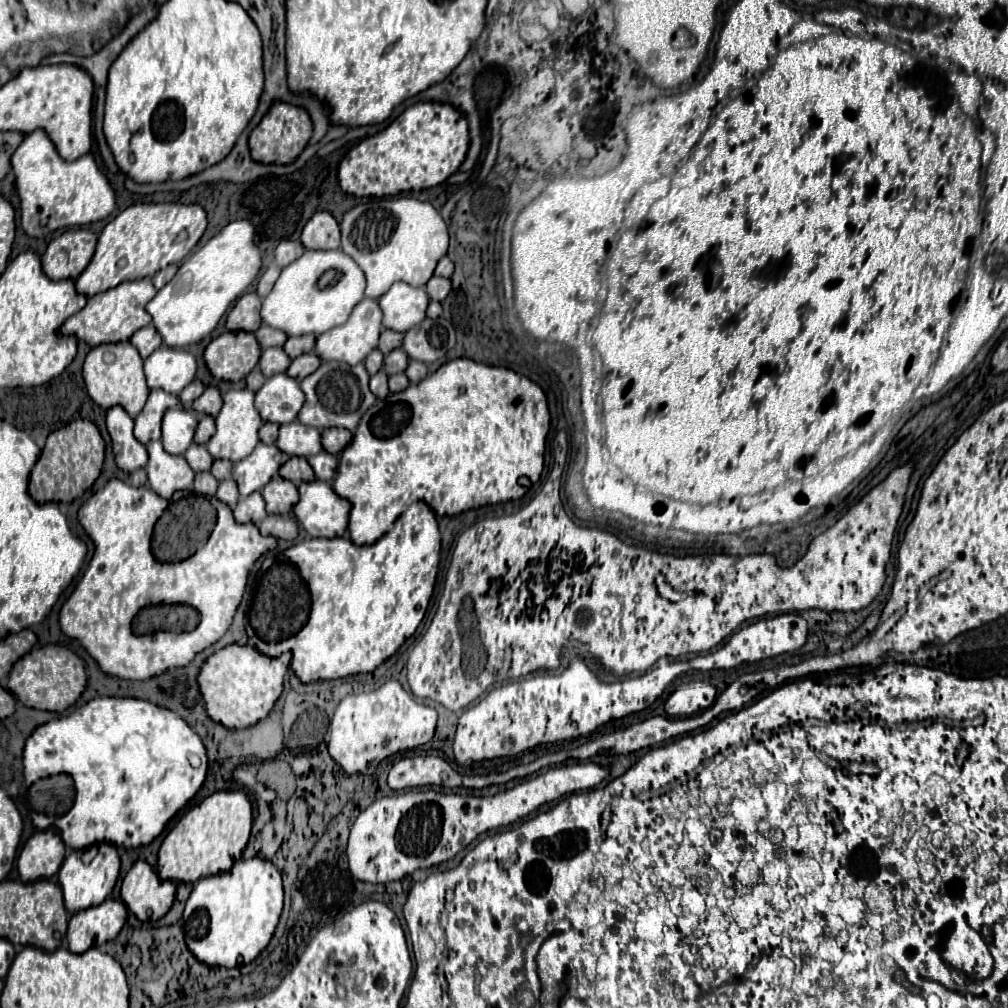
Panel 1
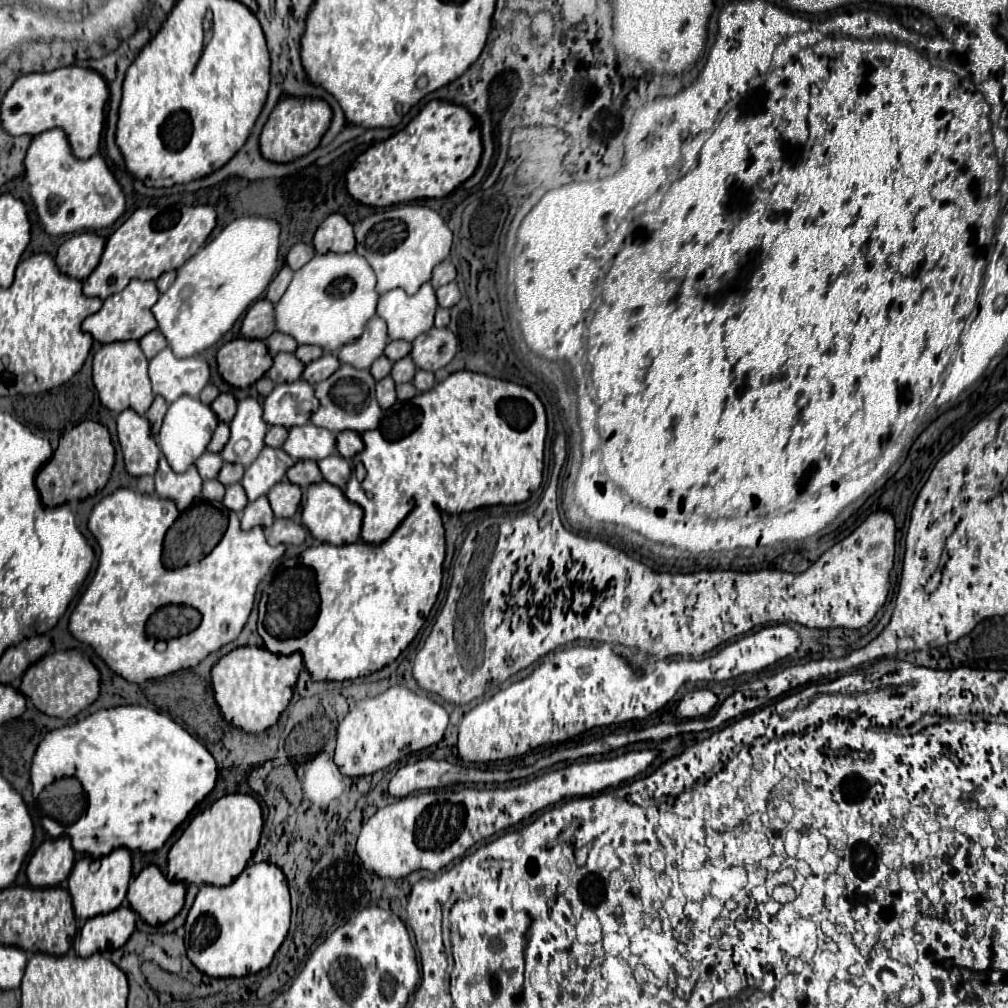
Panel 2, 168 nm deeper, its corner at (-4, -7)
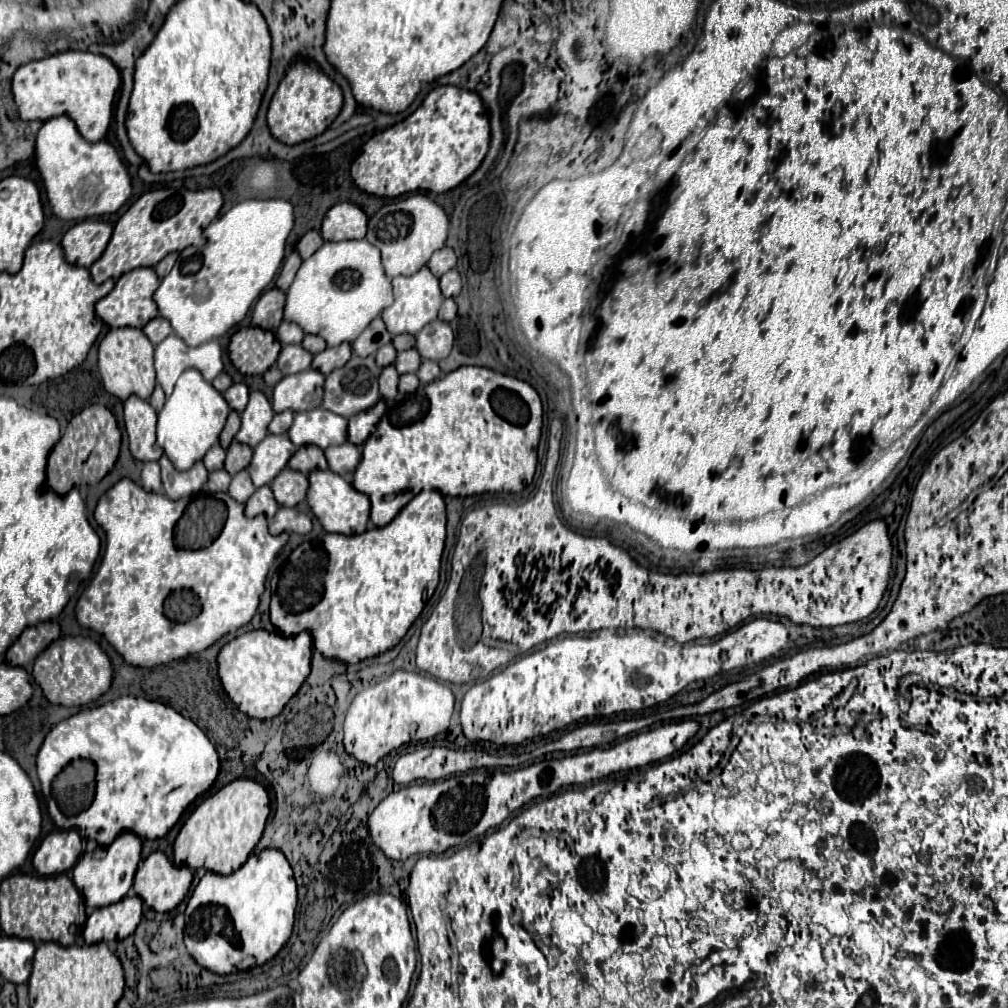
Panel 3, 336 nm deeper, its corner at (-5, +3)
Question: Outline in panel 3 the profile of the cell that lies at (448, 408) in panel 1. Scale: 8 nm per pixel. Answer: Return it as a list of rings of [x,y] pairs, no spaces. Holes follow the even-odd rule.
[[[459,367],[423,385],[413,393],[413,399],[407,397],[387,407],[377,429],[362,447],[361,465],[354,471],[349,485],[371,499],[371,521],[377,527],[393,521],[393,517],[425,487],[453,497],[521,491],[535,475],[541,425],[541,399],[529,383],[485,367]]]

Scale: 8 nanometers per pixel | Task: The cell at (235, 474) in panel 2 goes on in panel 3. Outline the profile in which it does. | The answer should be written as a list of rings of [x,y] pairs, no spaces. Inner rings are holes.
[[[233,441],[231,447],[227,449],[227,461],[225,461],[225,469],[229,475],[237,475],[241,469],[245,469],[251,461],[253,449],[249,445],[243,445],[239,441]]]

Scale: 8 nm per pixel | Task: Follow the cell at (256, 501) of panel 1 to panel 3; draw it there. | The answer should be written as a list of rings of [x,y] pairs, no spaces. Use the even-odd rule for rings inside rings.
[[[263,485],[259,487],[245,503],[245,515],[247,517],[255,517],[255,515],[267,515],[267,519],[271,519],[275,513],[277,513],[279,505],[273,497],[273,491],[269,485]]]

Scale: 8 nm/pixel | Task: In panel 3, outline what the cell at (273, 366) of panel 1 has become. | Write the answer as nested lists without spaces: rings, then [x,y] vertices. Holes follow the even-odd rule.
[[[285,345],[279,353],[277,367],[283,375],[293,375],[293,373],[309,369],[311,361],[313,361],[313,355],[305,351],[301,345]]]

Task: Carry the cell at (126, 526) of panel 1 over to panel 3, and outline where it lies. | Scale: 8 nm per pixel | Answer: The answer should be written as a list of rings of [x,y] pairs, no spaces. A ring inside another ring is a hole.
[[[121,479],[113,485],[97,503],[95,507],[95,521],[105,529],[107,545],[101,565],[91,579],[89,587],[77,601],[75,615],[83,627],[99,631],[115,649],[117,653],[135,667],[155,667],[163,665],[193,653],[201,653],[219,641],[229,631],[247,625],[259,607],[261,593],[265,591],[265,577],[281,547],[287,543],[287,533],[273,537],[267,529],[265,515],[245,517],[243,505],[233,501],[227,493],[221,493],[219,499],[227,505],[227,521],[221,535],[206,548],[196,550],[175,547],[173,531],[177,521],[183,515],[189,499],[173,501],[159,493],[147,493],[143,487],[133,483],[131,479]],[[189,587],[193,589],[201,603],[201,612],[186,622],[177,622],[165,617],[163,603],[165,593],[175,589]]]

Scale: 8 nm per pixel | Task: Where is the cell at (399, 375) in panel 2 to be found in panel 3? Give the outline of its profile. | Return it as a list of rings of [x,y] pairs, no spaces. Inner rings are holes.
[[[417,349],[401,351],[397,355],[397,361],[395,361],[395,369],[399,373],[417,373],[419,365],[421,365],[421,355],[417,353]]]

